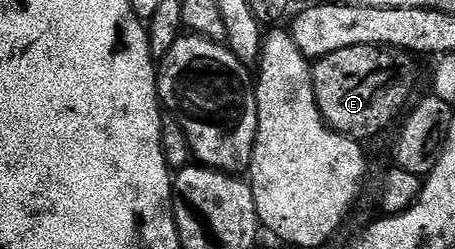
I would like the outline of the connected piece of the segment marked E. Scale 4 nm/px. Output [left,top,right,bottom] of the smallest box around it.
[311,44,415,142]

